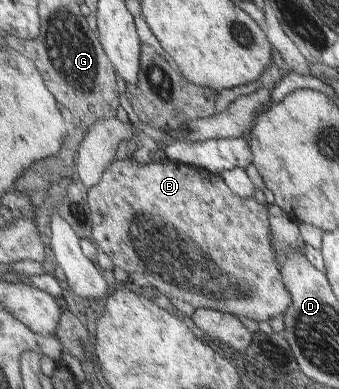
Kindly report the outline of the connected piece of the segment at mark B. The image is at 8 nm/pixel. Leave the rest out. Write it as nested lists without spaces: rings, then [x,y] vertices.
[[[132,157],[112,160],[102,173],[99,181],[87,189],[87,203],[89,208],[89,217],[91,218],[91,240],[94,240],[94,248],[99,248],[113,262],[114,265],[122,270],[129,272],[140,272],[142,276],[148,278],[153,284],[153,289],[169,296],[182,296],[182,300],[190,300],[190,306],[194,309],[205,308],[212,309],[221,313],[228,313],[234,316],[246,316],[254,322],[272,320],[274,317],[283,316],[283,312],[289,307],[290,295],[281,281],[281,273],[277,269],[279,256],[274,256],[274,251],[269,243],[269,221],[266,216],[265,207],[256,203],[251,197],[243,199],[236,196],[225,184],[224,181],[209,173],[203,168],[196,168],[190,164],[170,162],[170,159],[164,158],[159,161],[146,162],[138,164]]]

